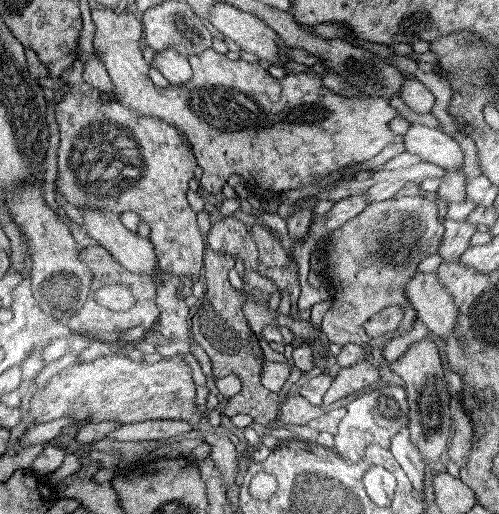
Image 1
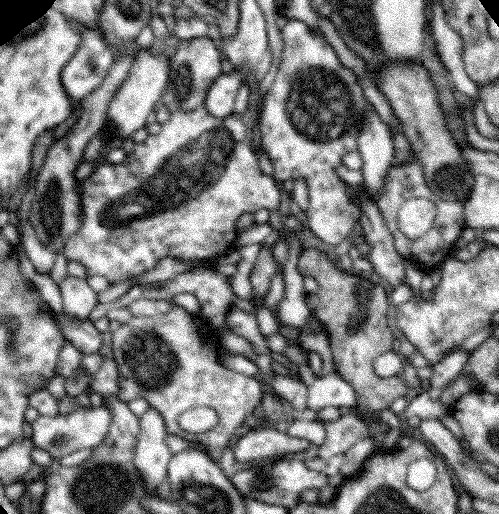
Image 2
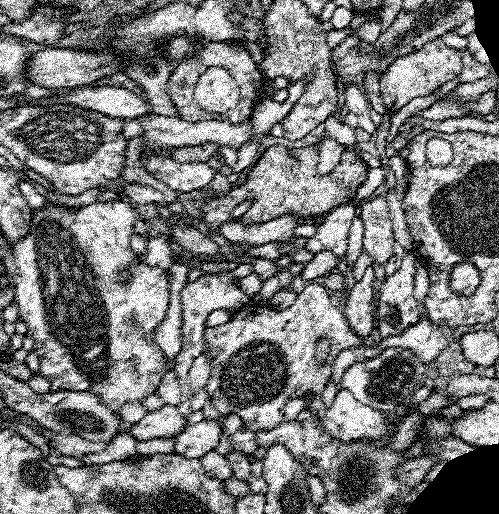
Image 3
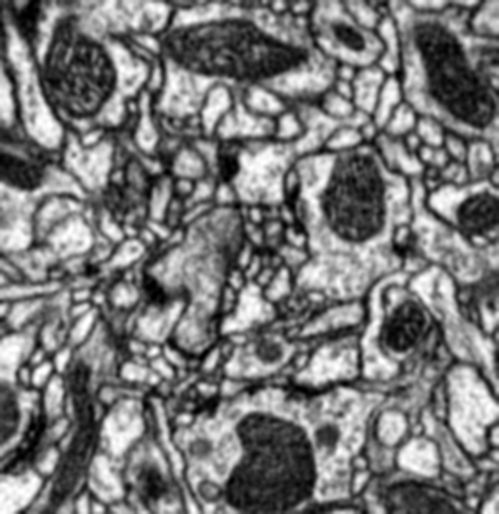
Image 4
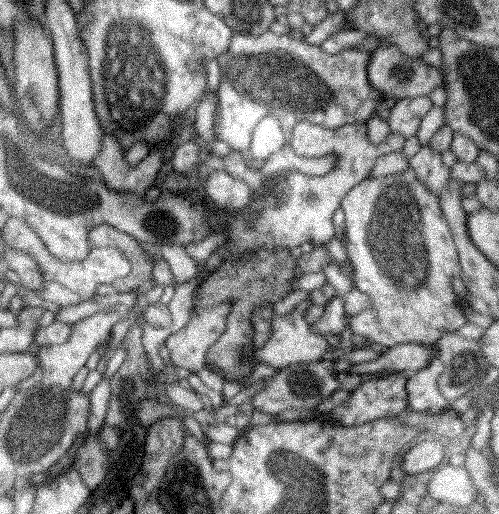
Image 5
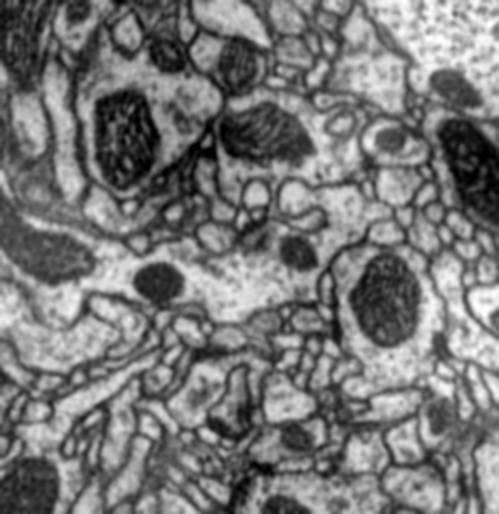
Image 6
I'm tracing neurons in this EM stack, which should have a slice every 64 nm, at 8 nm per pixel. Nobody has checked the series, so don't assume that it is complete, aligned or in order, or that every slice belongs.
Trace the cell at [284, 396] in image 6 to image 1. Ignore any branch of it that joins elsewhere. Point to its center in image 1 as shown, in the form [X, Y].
[274, 375]

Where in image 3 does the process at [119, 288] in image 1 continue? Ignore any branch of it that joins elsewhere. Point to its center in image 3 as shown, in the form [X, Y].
[216, 90]

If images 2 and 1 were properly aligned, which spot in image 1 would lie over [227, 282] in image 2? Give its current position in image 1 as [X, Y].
[280, 227]

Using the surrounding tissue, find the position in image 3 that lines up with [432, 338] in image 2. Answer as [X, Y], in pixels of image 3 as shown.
[324, 102]

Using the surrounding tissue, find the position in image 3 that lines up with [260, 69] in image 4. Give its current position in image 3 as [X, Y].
[99, 331]

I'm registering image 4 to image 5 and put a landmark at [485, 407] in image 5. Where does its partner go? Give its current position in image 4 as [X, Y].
[435, 366]

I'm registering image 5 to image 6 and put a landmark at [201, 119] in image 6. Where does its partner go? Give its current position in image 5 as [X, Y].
[212, 55]

